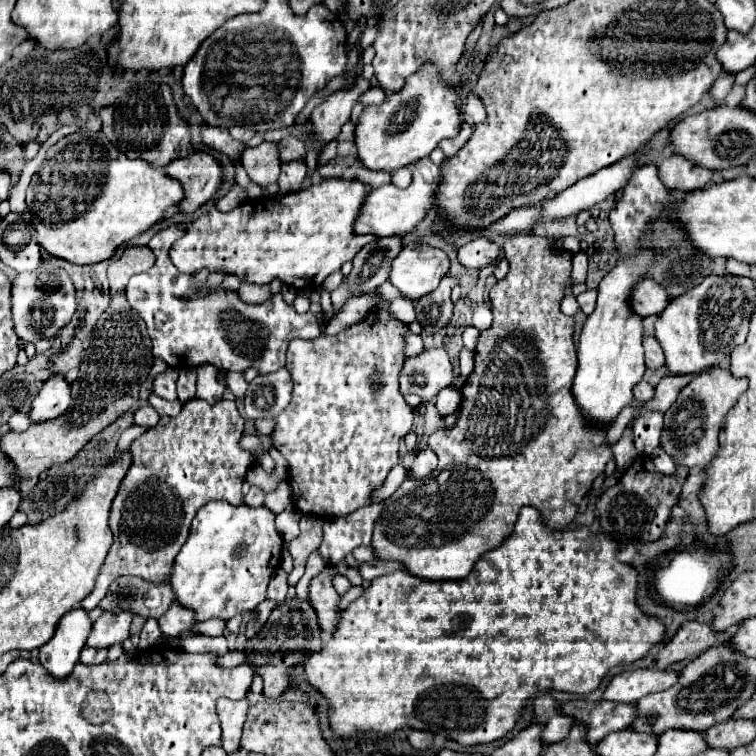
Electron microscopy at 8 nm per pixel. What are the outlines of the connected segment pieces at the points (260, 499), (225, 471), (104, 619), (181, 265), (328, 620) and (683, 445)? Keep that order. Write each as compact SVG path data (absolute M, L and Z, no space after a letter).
M250 487L250 491L244 495L244 503L250 507L260 507L264 505L264 497L266 493L260 487Z
M192 399L182 407L180 415L160 417L160 423L156 427L144 431L138 439L134 439L130 447L132 465L120 483L120 491L114 497L110 511L110 529L114 533L114 543L100 569L92 593L80 603L80 607L84 607L86 611L94 609L104 599L112 579L116 579L118 575L136 575L150 583L168 581L174 559L188 537L188 529L196 511L214 499L226 499L232 505L242 503L242 475L246 475L248 467L254 463L254 457L238 447L242 431L244 419L238 413L234 401L222 399L216 405L208 405L202 399Z
M104 611L100 619L94 621L94 627L90 631L86 645L88 647L110 647L114 643L122 643L130 635L132 617L134 617L132 611L118 611L118 613Z
M330 177L298 193L246 201L228 213L212 207L206 215L192 221L186 235L172 245L172 263L182 273L196 273L202 267L208 267L210 271L224 269L226 273L236 273L246 281L260 285L270 283L274 277L278 277L286 285L292 285L296 289L320 287L328 275L336 273L346 261L352 261L366 243L376 239L376 235L354 235L354 219L358 217L358 211L362 209L362 203L370 191L372 185L368 183Z
M324 569L310 583L310 599L312 599L312 605L318 613L322 631L334 631L338 625L338 619L340 619L340 611L338 611L340 595L332 587L334 575L336 575L334 571Z
M712 367L696 375L666 411L662 443L660 447L674 459L676 465L684 467L706 467L718 453L718 433L722 429L724 417L734 407L738 397L746 391L748 379L730 375L730 369Z

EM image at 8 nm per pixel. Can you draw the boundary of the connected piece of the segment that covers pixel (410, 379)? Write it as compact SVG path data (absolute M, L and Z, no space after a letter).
M444 347L426 349L420 355L408 357L400 371L400 393L416 393L422 399L434 399L440 389L456 385L462 387L464 379L454 375L452 363Z

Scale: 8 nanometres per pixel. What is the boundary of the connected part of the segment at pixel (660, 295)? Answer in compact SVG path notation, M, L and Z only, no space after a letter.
M642 279L642 283L638 283L638 287L634 287L632 291L632 309L640 317L658 315L668 307L668 303L670 303L668 291L664 287L658 287L654 279Z

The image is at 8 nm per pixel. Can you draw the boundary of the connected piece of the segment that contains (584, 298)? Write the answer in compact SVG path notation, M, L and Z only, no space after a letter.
M584 291L584 293L580 293L580 295L576 297L576 301L578 301L580 309L582 309L586 315L590 315L590 313L594 311L594 307L596 307L596 291Z

